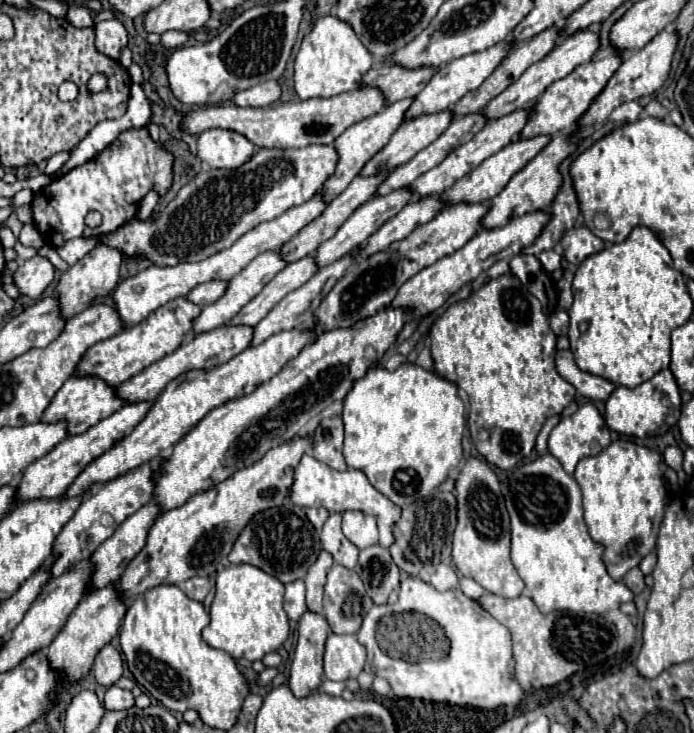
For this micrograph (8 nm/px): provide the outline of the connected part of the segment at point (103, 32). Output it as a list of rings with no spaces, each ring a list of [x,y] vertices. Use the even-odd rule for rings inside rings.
[[[103,20],[95,26],[97,40],[95,46],[105,56],[119,60],[119,52],[123,46],[127,46],[127,32],[119,20]]]

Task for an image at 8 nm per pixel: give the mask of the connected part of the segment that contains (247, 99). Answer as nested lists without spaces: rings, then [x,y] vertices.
[[[269,80],[269,82],[257,84],[249,90],[237,92],[231,102],[237,104],[237,106],[243,106],[243,108],[265,108],[265,106],[271,106],[273,102],[277,102],[279,98],[281,98],[279,82]]]

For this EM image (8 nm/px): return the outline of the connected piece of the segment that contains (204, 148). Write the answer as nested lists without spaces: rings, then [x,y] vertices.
[[[213,128],[197,138],[197,156],[211,168],[237,168],[253,156],[255,146],[239,132]]]

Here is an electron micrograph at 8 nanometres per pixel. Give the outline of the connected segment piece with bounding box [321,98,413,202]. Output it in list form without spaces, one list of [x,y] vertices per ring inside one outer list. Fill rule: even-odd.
[[[411,98],[409,100],[401,100],[401,102],[395,102],[393,106],[387,106],[383,112],[375,114],[375,116],[369,116],[353,126],[349,126],[341,136],[337,136],[333,140],[333,148],[337,150],[337,168],[333,172],[333,176],[329,176],[323,184],[323,190],[321,190],[321,198],[323,202],[331,202],[337,194],[341,194],[341,190],[345,190],[345,186],[349,186],[349,182],[361,172],[361,168],[365,166],[365,162],[377,154],[377,150],[381,150],[385,146],[385,142],[389,142],[393,130],[397,130],[397,126],[403,122],[401,114],[405,114],[405,106],[409,106],[409,102],[413,102]]]

